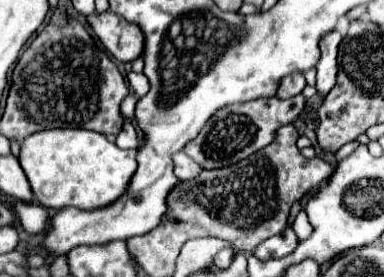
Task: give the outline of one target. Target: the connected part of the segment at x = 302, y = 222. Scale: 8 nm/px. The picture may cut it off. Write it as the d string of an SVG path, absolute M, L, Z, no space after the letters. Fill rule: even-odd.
M304 210L298 212L292 228L294 228L294 232L296 232L296 236L298 236L300 240L306 240L306 238L310 236L310 224L308 224L308 218L306 218L306 212L304 212Z

